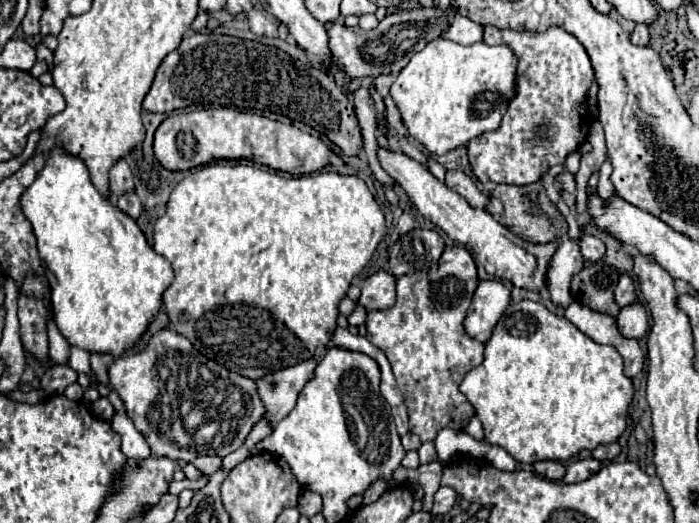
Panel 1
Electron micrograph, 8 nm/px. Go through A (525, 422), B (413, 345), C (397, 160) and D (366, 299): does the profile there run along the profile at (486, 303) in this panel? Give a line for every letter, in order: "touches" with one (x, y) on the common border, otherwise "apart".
A: touches (496, 322)
B: touches (465, 317)
C: touches (502, 280)
D: apart

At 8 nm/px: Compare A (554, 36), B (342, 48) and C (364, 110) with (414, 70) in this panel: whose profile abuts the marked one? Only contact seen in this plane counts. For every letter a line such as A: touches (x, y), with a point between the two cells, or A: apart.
A: touches (510, 98)
B: touches (414, 54)
C: apart

